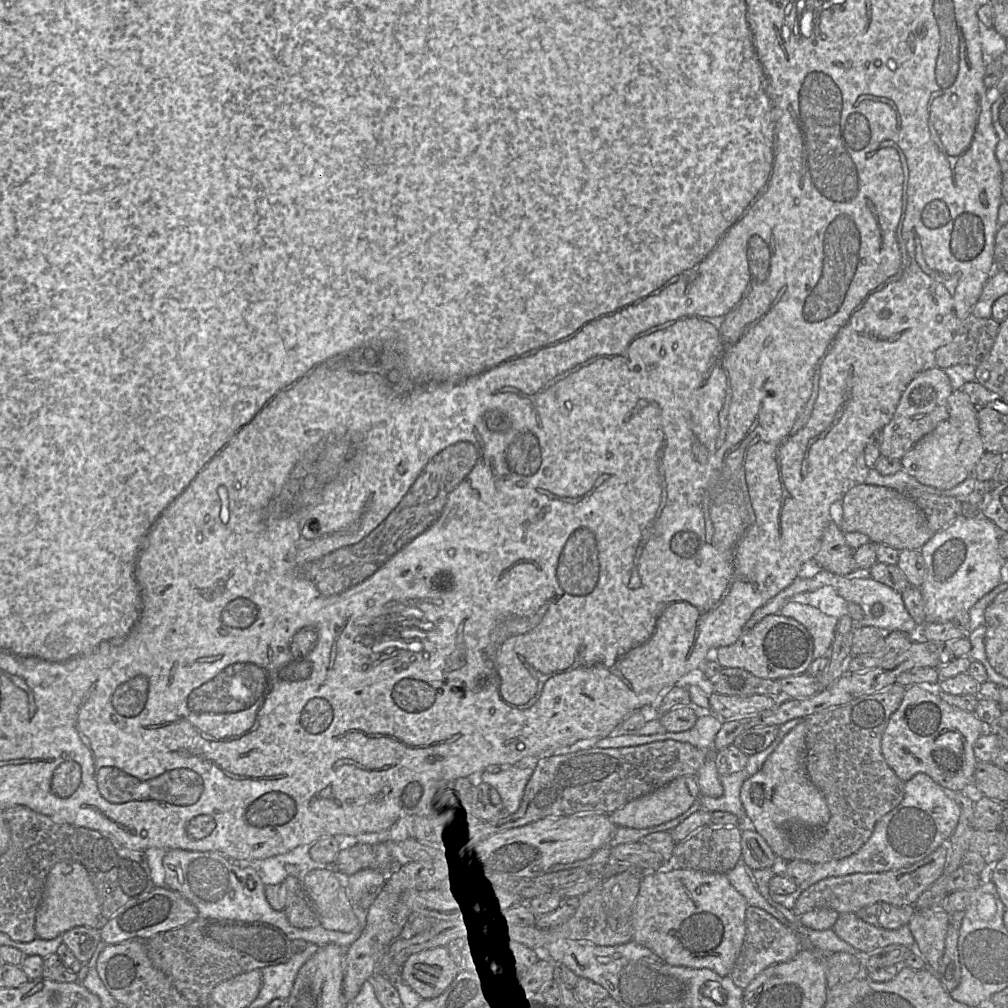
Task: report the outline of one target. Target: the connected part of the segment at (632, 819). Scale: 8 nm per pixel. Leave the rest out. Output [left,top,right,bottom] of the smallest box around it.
[608,775,700,829]

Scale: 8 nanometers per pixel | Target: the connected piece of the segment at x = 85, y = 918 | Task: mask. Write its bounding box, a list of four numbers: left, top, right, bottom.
[36,861,103,940]

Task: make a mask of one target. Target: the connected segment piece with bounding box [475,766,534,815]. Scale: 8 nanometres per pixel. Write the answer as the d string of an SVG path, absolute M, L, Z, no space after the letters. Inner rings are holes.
M511 766L498 773L485 770L475 780L495 788L502 799L504 814L510 815L519 809L525 787L533 772L534 769L531 768Z

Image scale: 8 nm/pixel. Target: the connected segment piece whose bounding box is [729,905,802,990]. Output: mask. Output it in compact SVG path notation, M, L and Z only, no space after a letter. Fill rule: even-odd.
M749 906L746 910L746 933L740 953L729 976L743 990L767 967L793 959L802 949L802 940L792 929L765 910Z

